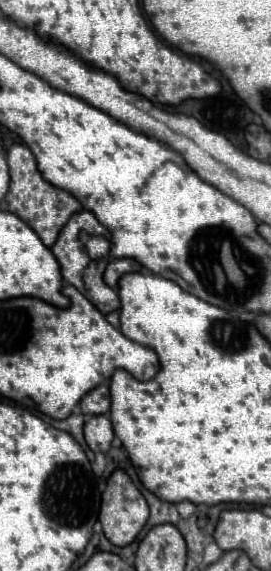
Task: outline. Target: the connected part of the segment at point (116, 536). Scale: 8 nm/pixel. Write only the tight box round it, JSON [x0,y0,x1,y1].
[98,469,150,547]

